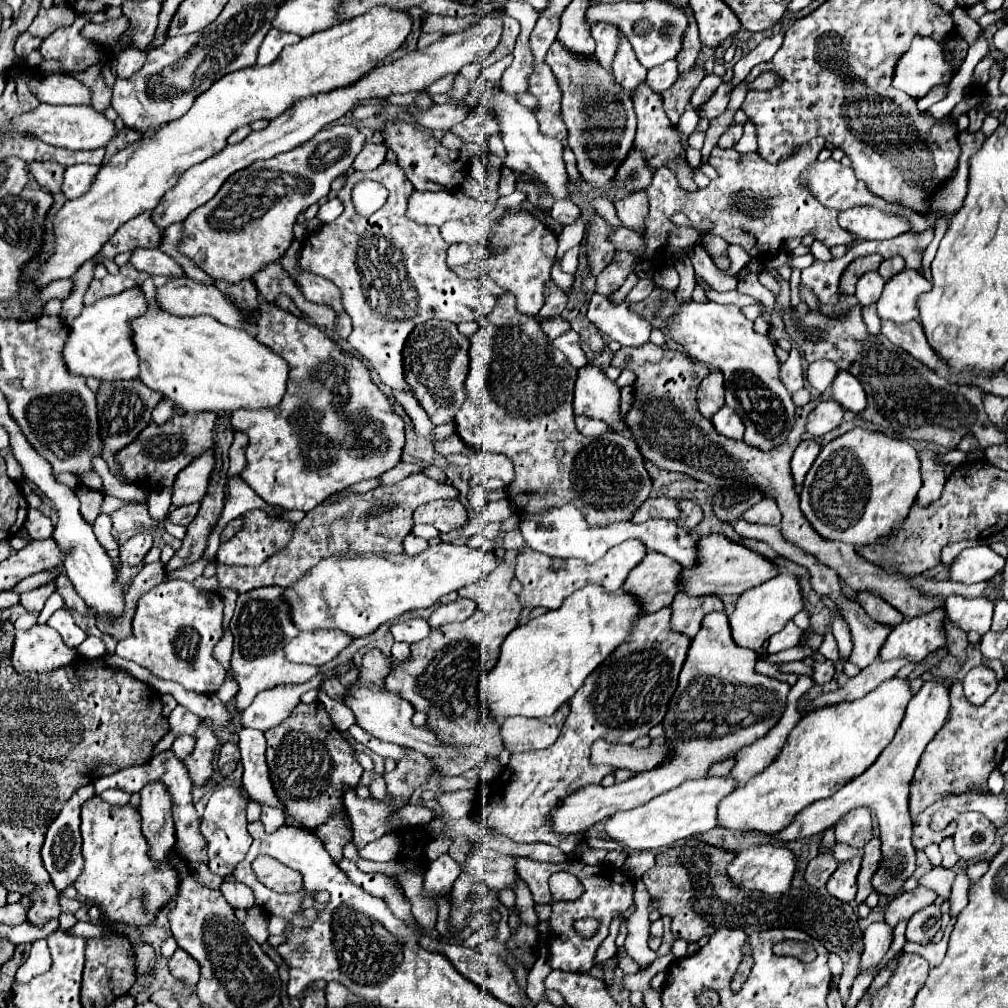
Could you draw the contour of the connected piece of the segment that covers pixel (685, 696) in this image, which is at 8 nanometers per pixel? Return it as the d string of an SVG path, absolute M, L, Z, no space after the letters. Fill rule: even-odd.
M721 612L707 614L701 630L691 640L677 690L673 692L669 710L663 718L665 744L675 748L675 752L669 754L669 762L661 762L661 766L653 770L639 772L627 782L613 784L609 788L587 786L567 796L559 810L553 812L555 830L561 834L589 830L605 816L643 806L651 798L673 790L687 780L707 778L713 764L735 756L743 746L763 738L779 722L787 706L787 694L791 686L787 682L759 674L755 664L757 654L733 642L729 618Z

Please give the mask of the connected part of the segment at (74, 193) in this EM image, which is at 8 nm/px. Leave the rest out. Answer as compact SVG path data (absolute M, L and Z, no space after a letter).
M85 164L69 166L65 170L65 180L63 180L63 194L67 196L67 200L79 198L85 192L89 192L97 170L99 170L97 166L85 166Z

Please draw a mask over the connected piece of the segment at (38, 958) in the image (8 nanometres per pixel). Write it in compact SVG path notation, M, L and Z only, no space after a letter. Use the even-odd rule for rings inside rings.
M37 940L31 948L31 954L27 958L27 962L17 970L17 976L15 980L25 984L29 982L33 976L37 974L43 974L47 972L51 966L51 956L49 956L49 948L47 948L47 942L45 940Z

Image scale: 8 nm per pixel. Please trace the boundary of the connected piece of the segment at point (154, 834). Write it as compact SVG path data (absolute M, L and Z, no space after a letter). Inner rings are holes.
M149 782L141 790L141 820L143 834L149 842L149 854L155 862L163 862L169 848L175 844L175 826L171 816L171 794L163 782Z

